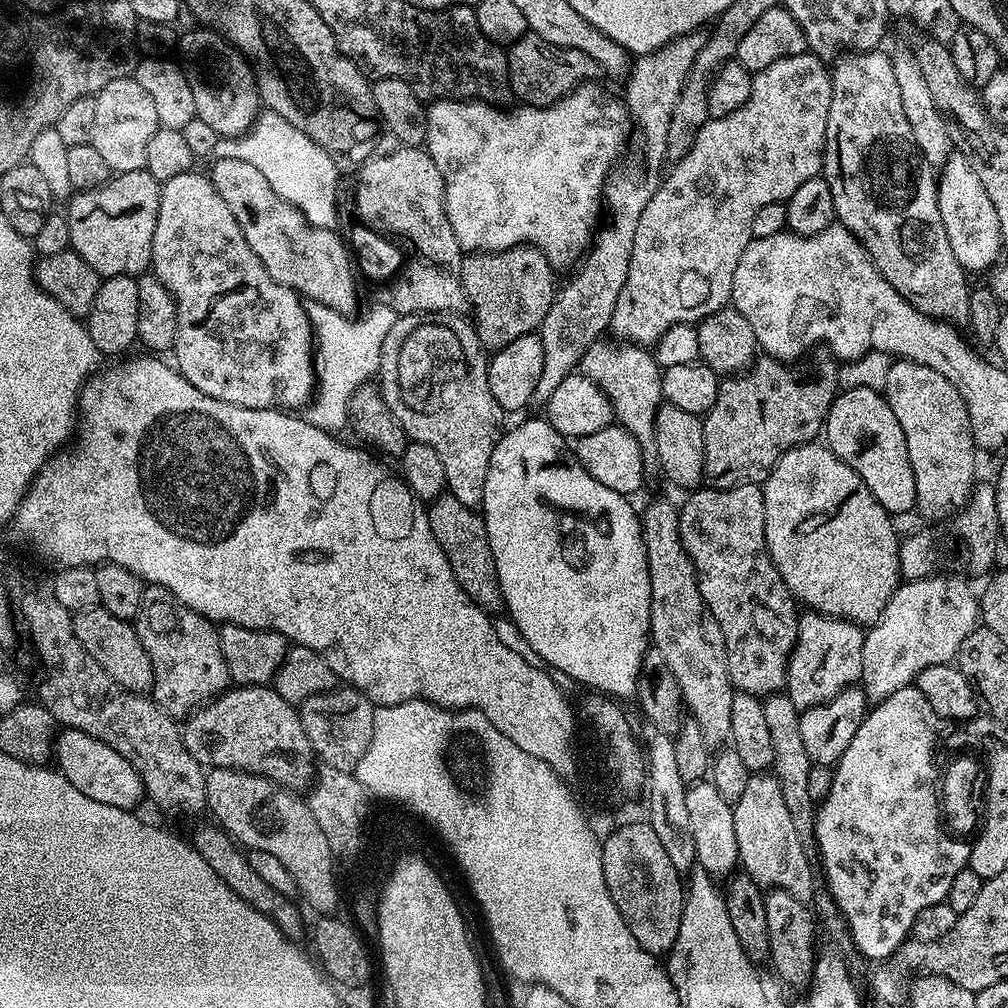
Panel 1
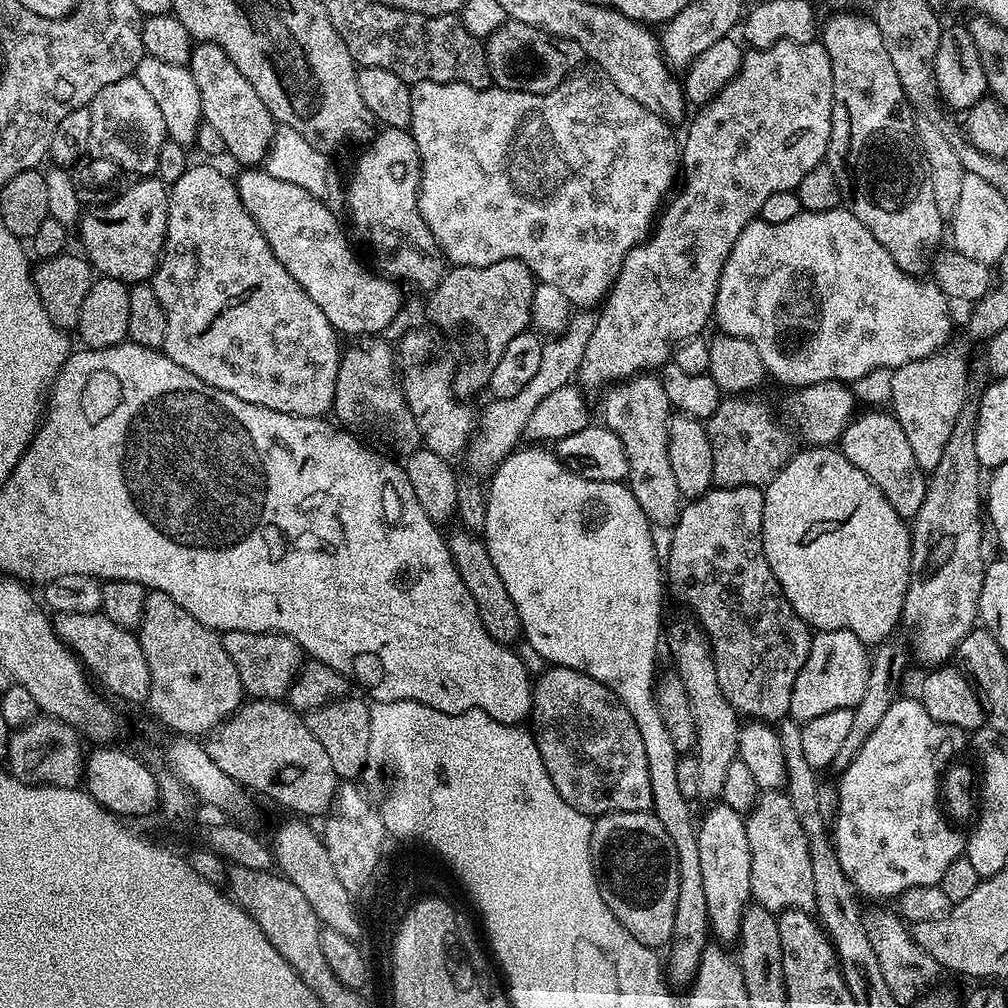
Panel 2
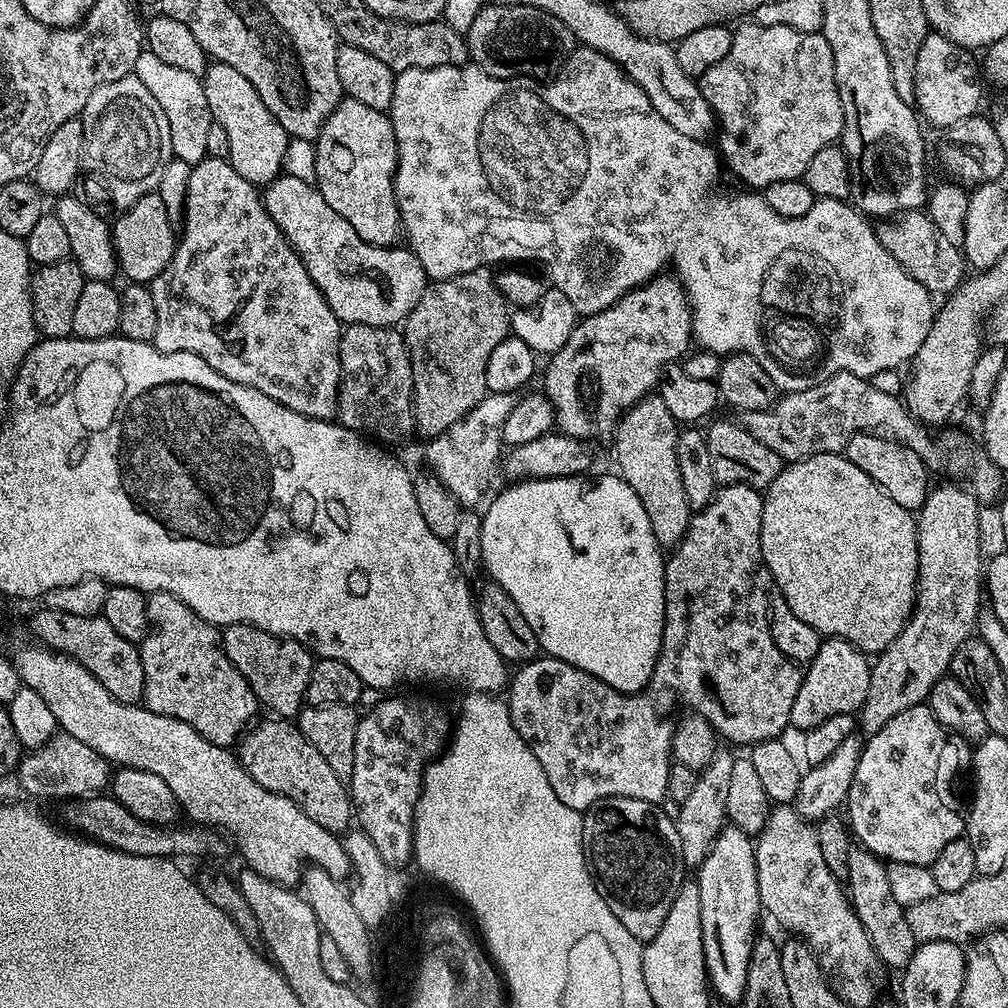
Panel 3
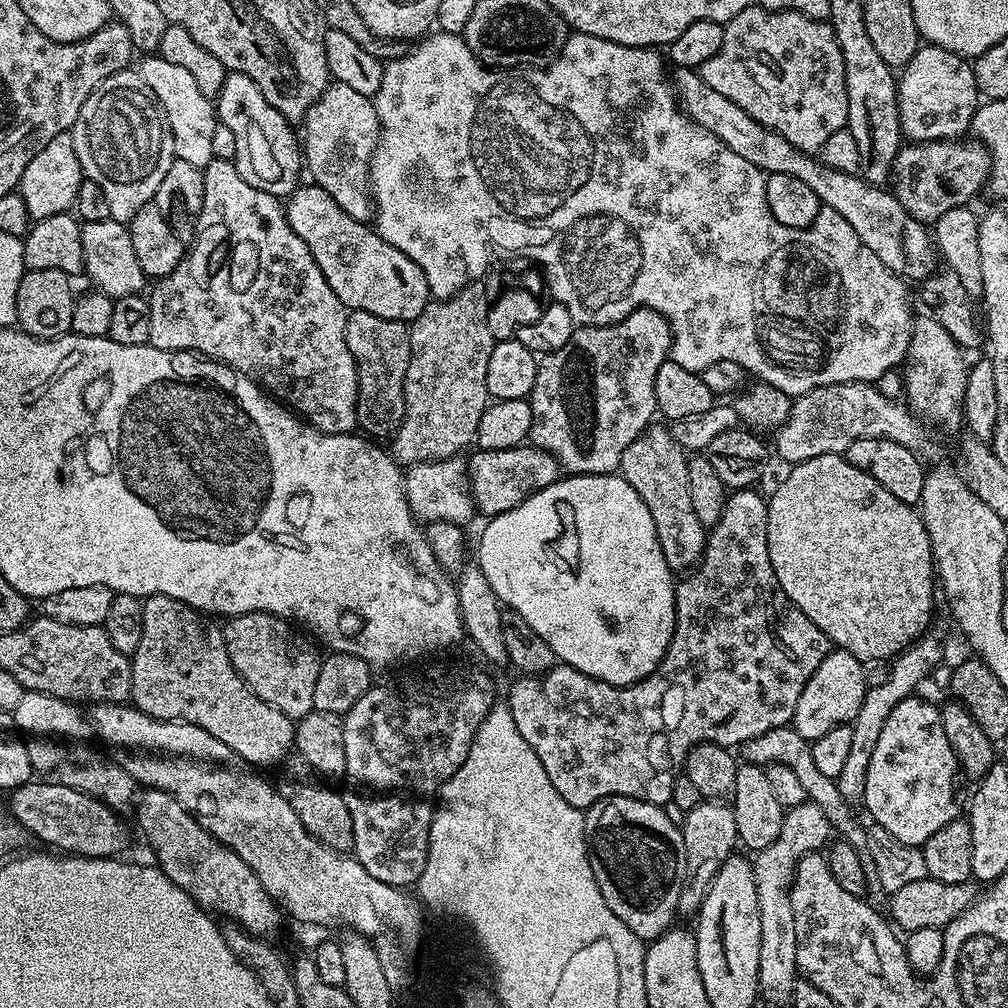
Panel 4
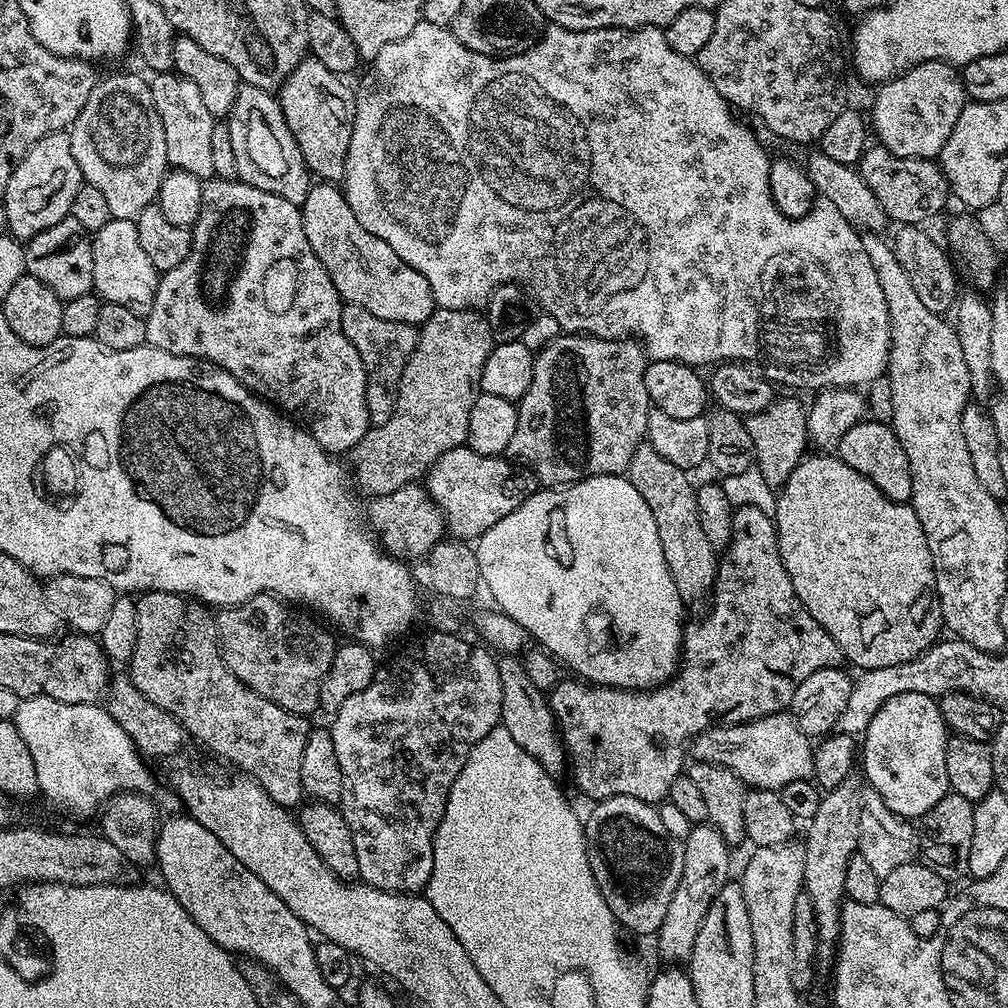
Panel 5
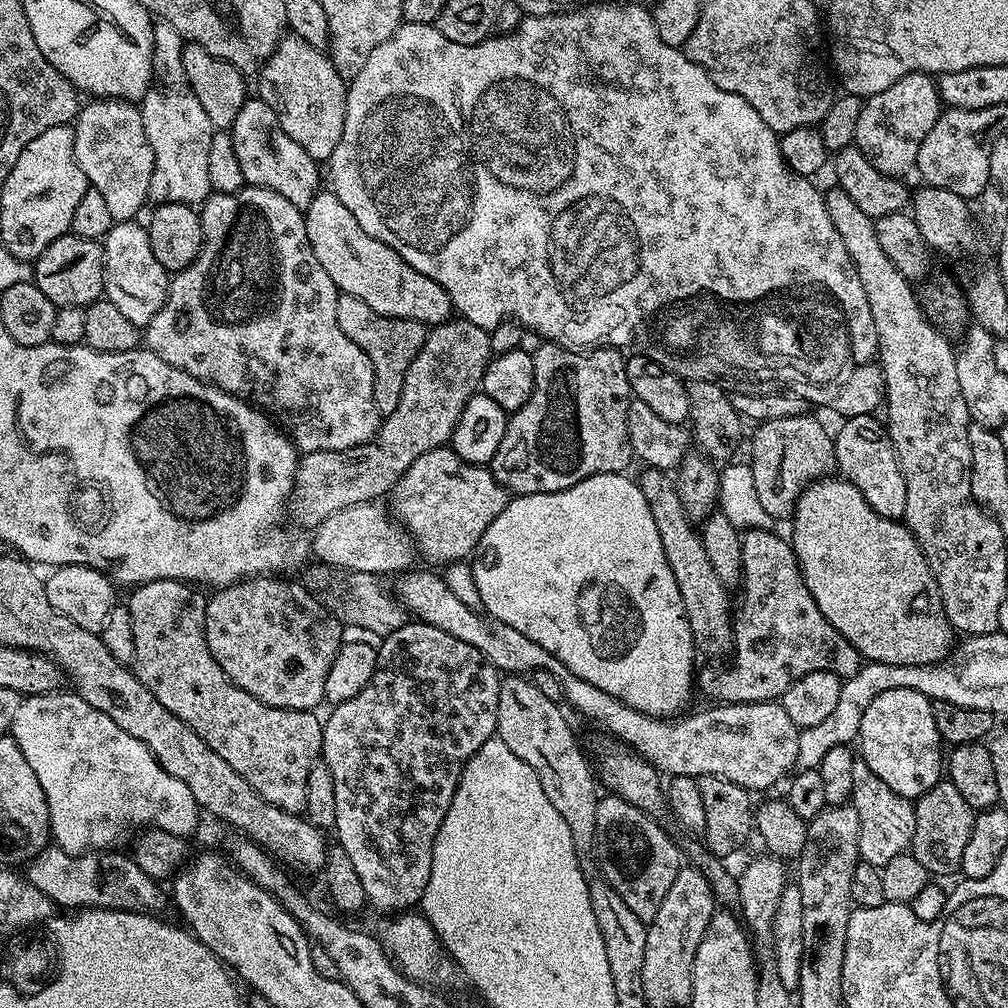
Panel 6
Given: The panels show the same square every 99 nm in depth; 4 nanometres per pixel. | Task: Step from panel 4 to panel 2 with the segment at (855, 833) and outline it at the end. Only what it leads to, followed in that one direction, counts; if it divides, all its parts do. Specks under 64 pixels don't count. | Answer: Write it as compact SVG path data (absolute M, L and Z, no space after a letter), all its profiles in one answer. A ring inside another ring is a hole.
M895 911L892 912L880 912L872 917L869 915L864 925L870 946L874 946L874 955L878 957L878 966L882 966L882 978L886 978L886 986L890 986L890 994L894 994L899 1004L908 1006L929 991L928 984L935 982L936 975L941 975L942 969L934 957L916 944L909 925Z

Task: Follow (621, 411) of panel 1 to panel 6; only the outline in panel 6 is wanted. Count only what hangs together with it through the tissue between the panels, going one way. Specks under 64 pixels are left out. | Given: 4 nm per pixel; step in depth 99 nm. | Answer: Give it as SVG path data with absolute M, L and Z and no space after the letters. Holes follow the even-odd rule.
M645 467L643 471L644 473L638 476L638 483L650 506L650 514L654 514L654 526L658 526L666 562L670 562L670 570L674 570L674 582L678 582L678 594L682 594L682 606L690 622L696 651L701 657L724 656L727 652L729 655L734 648L732 642L734 604L733 601L728 601L729 589L724 587L722 578L714 574L714 566L710 566L706 546L702 546L697 525L684 508L677 481L673 477L671 480L668 477L671 475L662 468Z

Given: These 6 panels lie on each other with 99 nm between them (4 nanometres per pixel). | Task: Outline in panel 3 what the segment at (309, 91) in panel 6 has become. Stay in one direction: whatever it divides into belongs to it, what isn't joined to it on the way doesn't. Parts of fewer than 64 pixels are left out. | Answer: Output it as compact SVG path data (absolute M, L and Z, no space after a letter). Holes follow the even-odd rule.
M341 99L340 105L326 118L320 135L316 137L316 178L322 198L334 210L334 214L342 214L350 226L354 226L354 234L374 246L391 248L401 239L400 211L396 201L396 138L392 117L388 112L370 110L370 106L357 100Z

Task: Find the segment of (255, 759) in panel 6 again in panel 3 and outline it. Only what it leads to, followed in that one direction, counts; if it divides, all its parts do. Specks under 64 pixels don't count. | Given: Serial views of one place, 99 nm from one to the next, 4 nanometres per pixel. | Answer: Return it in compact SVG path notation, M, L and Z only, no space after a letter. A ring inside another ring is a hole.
M169 592L148 596L148 622L148 633L139 645L144 671L143 707L186 722L210 742L235 745L257 719L258 701L244 675L224 653L221 629L194 614L190 606Z

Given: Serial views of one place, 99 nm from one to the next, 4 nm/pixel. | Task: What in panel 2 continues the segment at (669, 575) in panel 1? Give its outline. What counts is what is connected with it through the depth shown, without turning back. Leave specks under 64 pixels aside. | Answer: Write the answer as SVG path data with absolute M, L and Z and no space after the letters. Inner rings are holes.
M676 620L666 628L666 648L672 651L674 671L682 678L686 694L690 694L690 710L694 714L696 727L696 747L694 755L698 762L698 790L701 794L718 794L722 782L726 779L726 770L730 762L738 757L738 733L742 723L741 717L726 702L722 686L718 686L716 663L712 657L712 646L699 624L688 620Z

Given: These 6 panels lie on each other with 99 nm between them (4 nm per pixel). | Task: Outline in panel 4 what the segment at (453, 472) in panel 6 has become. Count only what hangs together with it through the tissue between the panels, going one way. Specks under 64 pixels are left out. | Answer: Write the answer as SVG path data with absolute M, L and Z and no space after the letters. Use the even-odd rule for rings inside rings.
M521 446L518 448L507 448L506 450L476 450L472 460L467 461L468 482L472 489L473 501L481 513L485 512L485 517L491 518L518 506L526 498L530 498L538 490L546 486L555 484L561 479L562 469L560 463L551 454L541 448L531 446Z

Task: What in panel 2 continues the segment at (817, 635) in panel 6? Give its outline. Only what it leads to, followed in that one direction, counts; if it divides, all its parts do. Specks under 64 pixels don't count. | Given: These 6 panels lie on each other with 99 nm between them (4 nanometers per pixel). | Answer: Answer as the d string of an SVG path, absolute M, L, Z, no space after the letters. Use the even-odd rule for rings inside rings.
M755 484L738 486L737 488L717 488L700 496L697 500L687 501L680 509L680 516L670 529L672 541L668 544L668 560L666 556L666 584L672 592L693 612L695 623L704 630L708 643L712 646L712 657L716 663L718 686L722 686L722 694L726 694L726 702L734 711L744 718L779 722L788 716L790 710L790 694L794 690L794 678L798 678L798 670L806 662L806 654L810 654L813 633L802 618L790 606L786 594L782 594L782 586L778 586L778 578L770 570L770 562L766 562L766 554L762 546L762 514L764 513L764 493ZM555 666L545 669L540 677L535 677L532 686L530 725L532 736L536 739L534 750L542 758L542 766L546 766L550 782L554 782L554 790L558 790L560 797L574 806L574 810L589 818L601 816L603 812L649 811L652 795L646 749L642 746L640 731L633 725L628 713L614 703L611 690L585 672Z

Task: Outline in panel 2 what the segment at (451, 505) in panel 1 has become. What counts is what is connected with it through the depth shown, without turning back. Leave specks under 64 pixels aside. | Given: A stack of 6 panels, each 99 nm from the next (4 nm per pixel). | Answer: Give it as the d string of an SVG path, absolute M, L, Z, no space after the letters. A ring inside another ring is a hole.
M467 530L459 531L453 536L447 537L448 549L454 558L454 566L462 578L462 582L466 582L466 590L470 590L470 598L474 598L474 606L478 606L478 618L482 618L482 626L486 626L486 634L490 634L490 638L494 638L500 644L515 645L515 640L519 641L522 636L520 619L518 618L518 610L514 610L514 602L510 602L510 594L506 591L502 578L498 578L498 566L494 566L494 558L490 558L490 550L484 545L483 539L477 533Z

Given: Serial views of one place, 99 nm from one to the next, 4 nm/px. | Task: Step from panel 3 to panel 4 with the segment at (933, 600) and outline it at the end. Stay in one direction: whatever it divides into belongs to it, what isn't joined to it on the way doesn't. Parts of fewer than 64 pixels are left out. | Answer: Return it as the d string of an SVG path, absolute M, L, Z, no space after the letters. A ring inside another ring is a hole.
M925 634L914 644L909 644L899 656L891 661L892 669L888 677L881 684L873 683L868 689L862 702L862 710L852 719L852 739L850 751L844 763L842 774L838 774L835 780L838 790L845 801L856 802L861 799L866 790L866 770L870 770L870 758L874 755L874 746L878 737L882 734L882 726L886 726L886 718L890 718L890 710L898 706L907 696L917 691L916 687L928 676L931 668L940 664L940 644L932 637L932 634Z

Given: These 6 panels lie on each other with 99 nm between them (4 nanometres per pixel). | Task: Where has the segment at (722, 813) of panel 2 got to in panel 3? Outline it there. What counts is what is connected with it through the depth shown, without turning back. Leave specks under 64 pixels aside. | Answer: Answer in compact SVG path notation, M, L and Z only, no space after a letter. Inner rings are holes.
M724 827L699 866L698 883L702 894L702 946L708 983L719 999L721 996L726 1003L739 1005L746 990L752 943L758 935L756 919L762 916L753 837L737 828Z

